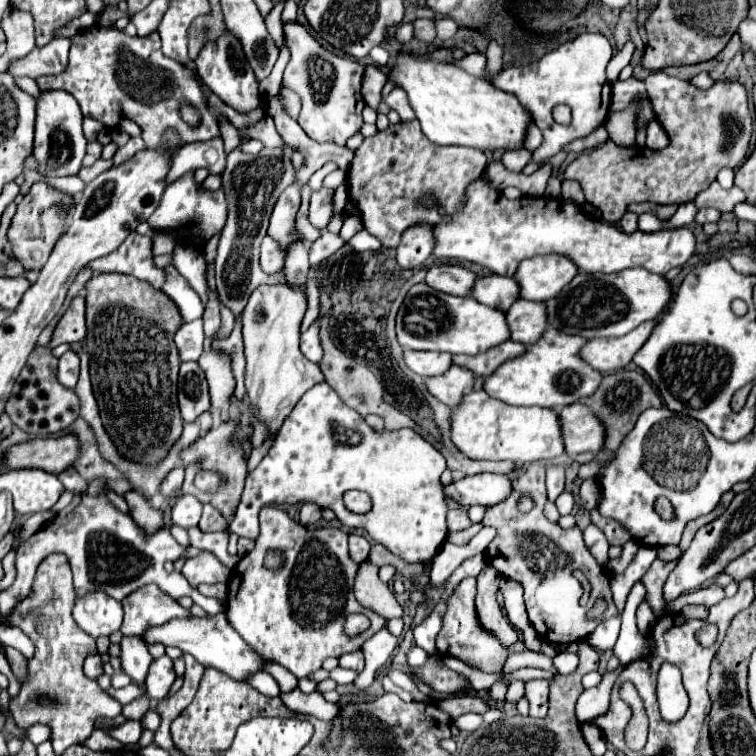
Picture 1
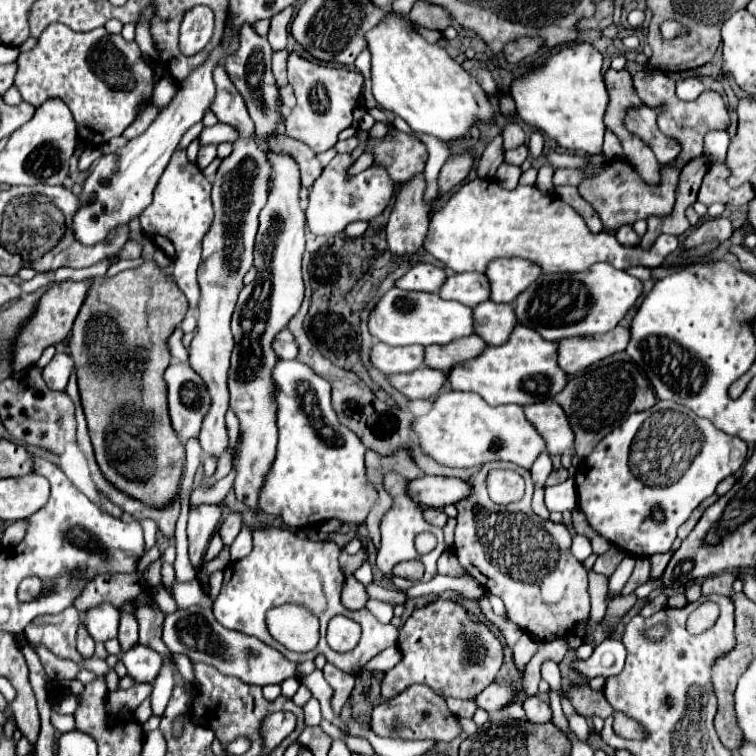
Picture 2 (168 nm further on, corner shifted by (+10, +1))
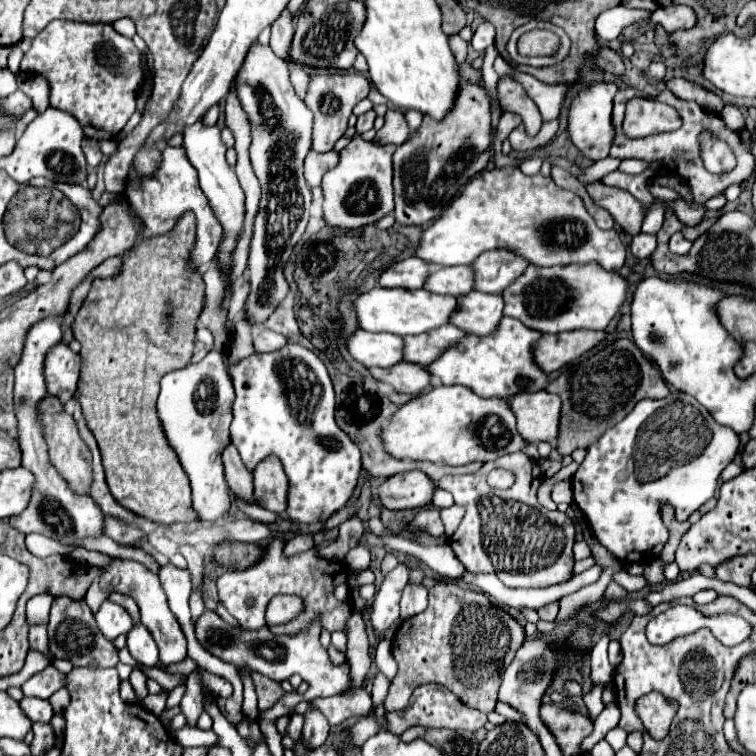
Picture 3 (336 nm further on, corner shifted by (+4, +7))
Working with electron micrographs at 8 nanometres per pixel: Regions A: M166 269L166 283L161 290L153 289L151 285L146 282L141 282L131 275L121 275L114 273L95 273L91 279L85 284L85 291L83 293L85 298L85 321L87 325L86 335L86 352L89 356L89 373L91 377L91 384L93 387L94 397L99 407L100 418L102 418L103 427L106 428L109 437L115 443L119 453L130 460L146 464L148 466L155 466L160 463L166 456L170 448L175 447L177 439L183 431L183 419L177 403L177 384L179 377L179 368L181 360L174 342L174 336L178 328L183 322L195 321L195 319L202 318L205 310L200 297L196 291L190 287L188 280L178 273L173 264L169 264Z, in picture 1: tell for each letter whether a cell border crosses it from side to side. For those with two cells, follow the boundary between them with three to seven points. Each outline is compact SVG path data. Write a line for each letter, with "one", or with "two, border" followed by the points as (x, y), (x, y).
A: two, border (160, 290), (175, 304), (183, 321)

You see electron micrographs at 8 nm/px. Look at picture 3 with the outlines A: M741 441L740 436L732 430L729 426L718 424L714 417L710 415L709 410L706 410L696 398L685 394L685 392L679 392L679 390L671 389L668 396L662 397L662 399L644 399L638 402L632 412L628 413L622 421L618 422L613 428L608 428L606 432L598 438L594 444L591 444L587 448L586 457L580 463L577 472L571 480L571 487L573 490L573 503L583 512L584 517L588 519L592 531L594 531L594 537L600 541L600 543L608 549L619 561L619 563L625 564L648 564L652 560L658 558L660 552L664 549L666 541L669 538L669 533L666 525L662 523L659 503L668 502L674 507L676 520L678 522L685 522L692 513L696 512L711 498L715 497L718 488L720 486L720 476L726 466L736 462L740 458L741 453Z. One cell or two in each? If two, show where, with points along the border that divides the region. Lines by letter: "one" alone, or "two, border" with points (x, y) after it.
A: one

